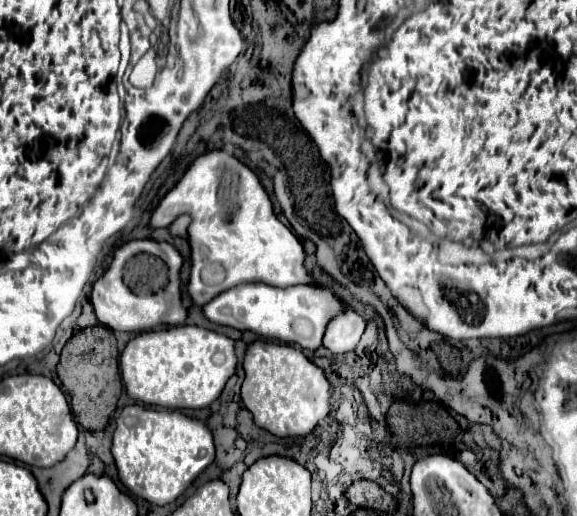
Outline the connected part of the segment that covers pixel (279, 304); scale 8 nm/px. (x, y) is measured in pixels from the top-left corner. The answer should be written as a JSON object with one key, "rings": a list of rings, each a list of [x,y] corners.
{"rings":[[[246,283],[220,293],[212,303],[204,305],[204,315],[218,325],[228,325],[240,331],[252,331],[264,339],[298,343],[304,349],[318,349],[328,321],[342,311],[340,301],[328,289],[310,285],[294,285],[288,289],[270,287],[266,283]]]}

